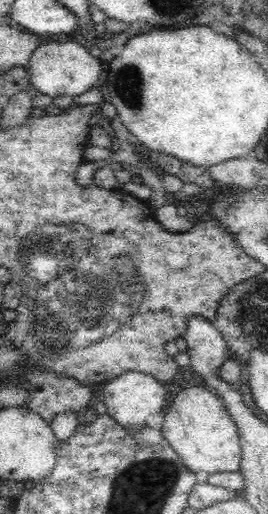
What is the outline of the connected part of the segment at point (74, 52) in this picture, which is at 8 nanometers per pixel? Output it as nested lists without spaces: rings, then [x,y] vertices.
[[[63,41],[62,43],[48,43],[41,45],[32,52],[29,57],[28,67],[31,83],[42,94],[54,97],[67,95],[76,97],[95,87],[100,79],[102,68],[99,58],[94,58],[90,52],[82,47],[82,43],[72,43],[72,41]]]

